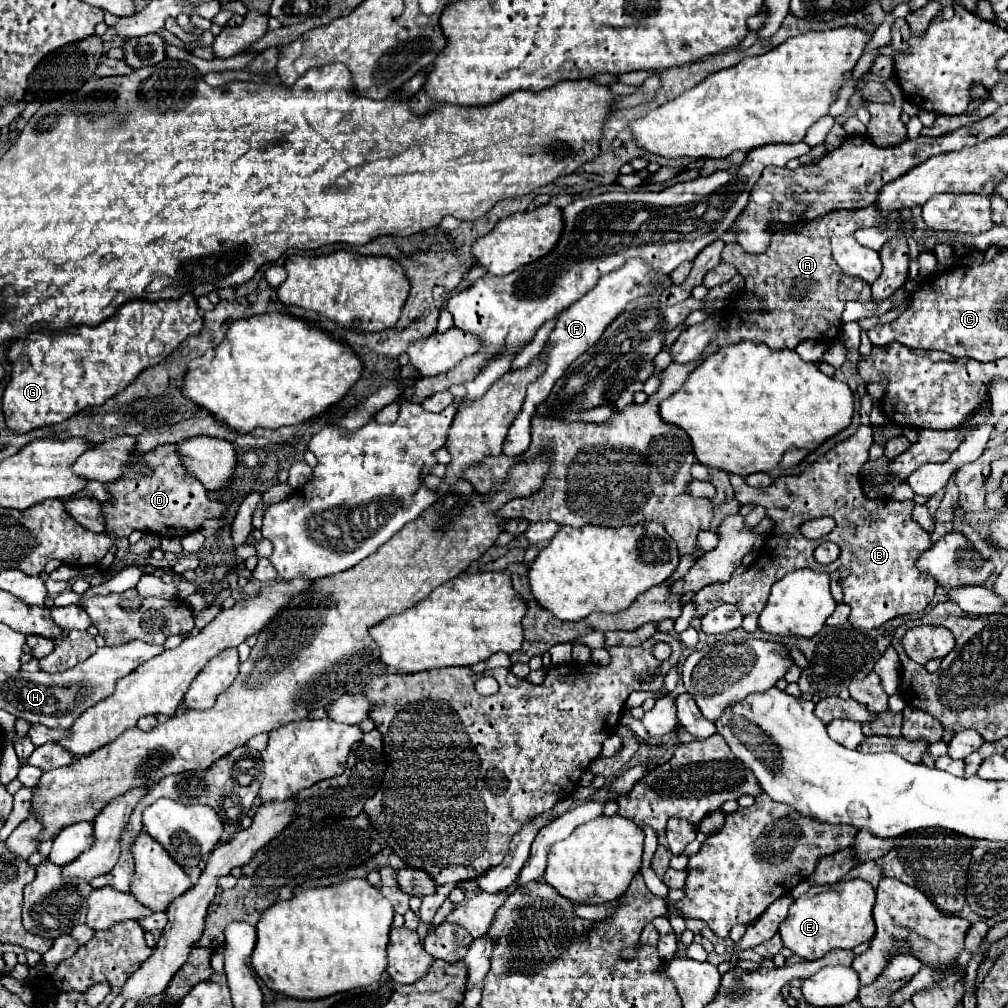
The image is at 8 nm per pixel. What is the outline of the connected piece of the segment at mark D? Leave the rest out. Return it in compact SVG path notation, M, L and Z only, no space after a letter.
M164 444L142 454L140 464L152 468L152 474L138 472L130 464L118 480L104 484L110 494L110 502L100 502L106 534L126 538L134 530L140 530L160 538L182 538L190 532L198 532L206 518L220 518L224 514L226 506L222 502L208 500L206 488L180 466L180 455L175 445Z

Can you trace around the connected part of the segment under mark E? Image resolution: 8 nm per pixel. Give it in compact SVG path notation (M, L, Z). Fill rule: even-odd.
M840 880L830 886L812 886L790 906L788 918L780 924L782 944L804 960L822 958L834 948L854 948L874 936L874 888L866 880Z

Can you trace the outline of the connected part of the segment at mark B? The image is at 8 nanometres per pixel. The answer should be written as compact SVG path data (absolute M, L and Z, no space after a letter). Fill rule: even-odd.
M858 426L854 436L836 444L816 462L808 464L802 474L780 476L768 488L752 488L742 476L728 474L736 498L742 504L752 502L764 506L768 510L766 516L772 518L776 526L758 550L756 562L744 574L734 574L728 582L710 584L692 598L698 604L696 616L726 602L736 604L744 616L750 612L760 614L768 602L772 584L800 568L812 568L828 574L838 568L848 568L850 576L842 578L840 586L844 590L844 602L852 608L850 624L856 628L872 630L896 616L922 612L930 604L938 586L932 576L916 570L916 558L932 546L930 534L910 518L914 502L896 502L892 498L870 500L864 496L858 472L868 460L872 442L872 426ZM822 516L832 516L836 520L836 528L820 540L804 538L800 524ZM828 540L840 546L840 556L832 564L824 566L814 560L814 550Z

